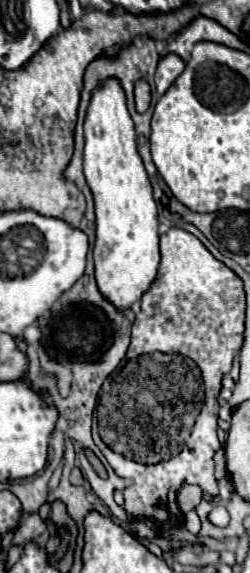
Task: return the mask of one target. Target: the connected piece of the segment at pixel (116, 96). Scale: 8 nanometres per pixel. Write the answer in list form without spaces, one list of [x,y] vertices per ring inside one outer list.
[[[105,81],[99,89],[93,91],[91,105],[85,119],[85,159],[83,171],[87,185],[95,199],[95,215],[97,215],[97,239],[93,245],[93,261],[95,261],[95,279],[101,295],[109,299],[115,307],[127,309],[135,301],[143,297],[143,293],[151,287],[157,269],[159,269],[159,233],[157,233],[157,205],[151,193],[151,181],[143,167],[143,161],[137,153],[135,145],[135,129],[125,105],[125,93],[119,81]]]

